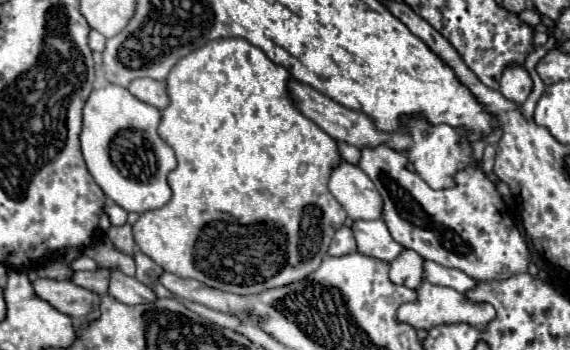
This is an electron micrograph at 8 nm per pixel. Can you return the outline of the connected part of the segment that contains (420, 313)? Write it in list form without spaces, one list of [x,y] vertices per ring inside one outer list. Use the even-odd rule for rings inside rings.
[[[425,281],[419,289],[417,289],[417,301],[415,303],[405,303],[399,307],[397,317],[409,325],[413,325],[415,329],[431,329],[435,325],[451,325],[451,323],[467,323],[479,331],[483,331],[493,319],[495,319],[495,309],[491,303],[471,303],[467,301],[465,295],[457,293],[455,289],[447,289],[447,287],[439,287],[439,285],[431,285],[429,281]]]

